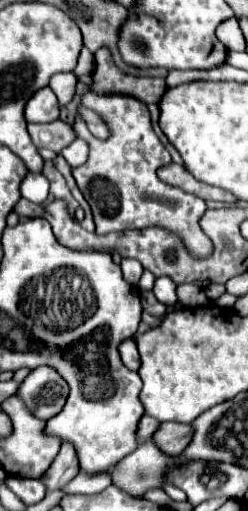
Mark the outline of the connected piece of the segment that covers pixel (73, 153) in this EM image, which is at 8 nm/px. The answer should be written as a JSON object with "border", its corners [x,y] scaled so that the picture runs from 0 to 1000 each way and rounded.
{"border":[[[315,270],[278,286],[258,290],[246,297],[246,303],[290,329],[302,329],[335,323],[343,313],[355,309],[355,299],[355,282],[339,274]]]}

